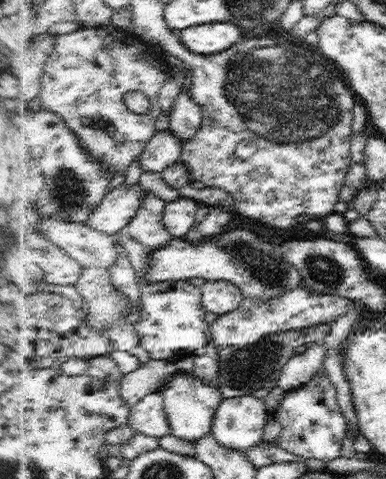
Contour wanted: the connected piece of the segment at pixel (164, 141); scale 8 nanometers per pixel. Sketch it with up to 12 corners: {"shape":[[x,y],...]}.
{"shape":[[159,131],[141,155],[144,170],[181,161],[184,138]]}

